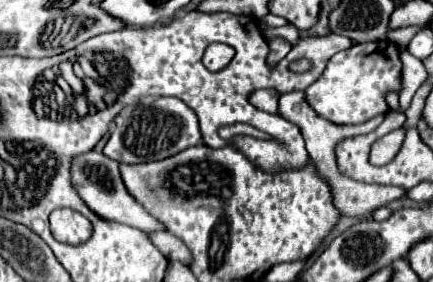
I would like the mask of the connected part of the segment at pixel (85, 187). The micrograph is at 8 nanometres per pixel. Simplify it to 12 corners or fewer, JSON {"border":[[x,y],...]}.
{"border":[[101,152],[75,158],[71,182],[101,218],[165,230]]}

